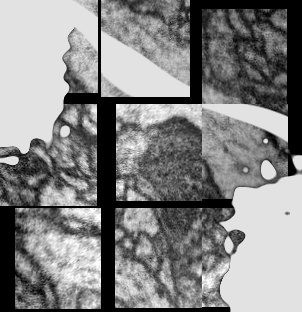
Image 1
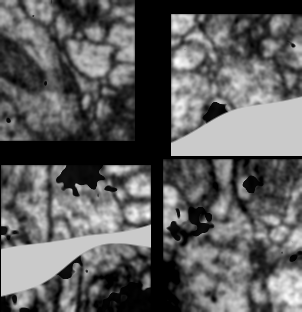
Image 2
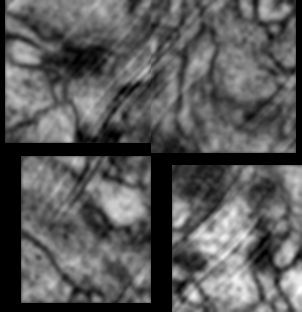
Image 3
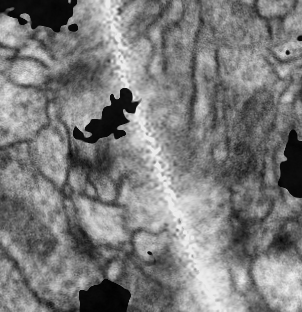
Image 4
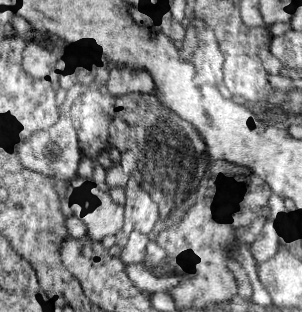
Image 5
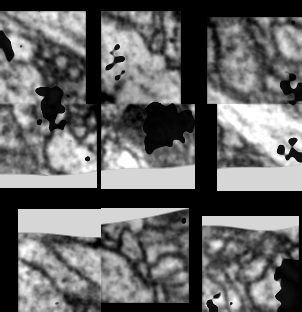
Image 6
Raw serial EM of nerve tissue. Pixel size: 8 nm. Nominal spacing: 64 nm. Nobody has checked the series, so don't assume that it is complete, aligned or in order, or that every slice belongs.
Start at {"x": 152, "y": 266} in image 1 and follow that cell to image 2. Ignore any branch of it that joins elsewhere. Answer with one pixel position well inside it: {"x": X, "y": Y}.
{"x": 123, "y": 76}

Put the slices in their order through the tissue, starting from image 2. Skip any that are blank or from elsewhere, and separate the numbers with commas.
2, 4, 3, 5, 6, 1

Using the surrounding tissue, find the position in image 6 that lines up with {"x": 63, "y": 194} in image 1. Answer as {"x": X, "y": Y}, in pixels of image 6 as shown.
{"x": 63, "y": 141}

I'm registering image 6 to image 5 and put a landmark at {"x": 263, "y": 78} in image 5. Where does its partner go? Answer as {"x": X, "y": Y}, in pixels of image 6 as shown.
{"x": 264, "y": 79}

